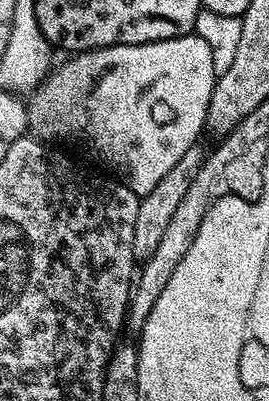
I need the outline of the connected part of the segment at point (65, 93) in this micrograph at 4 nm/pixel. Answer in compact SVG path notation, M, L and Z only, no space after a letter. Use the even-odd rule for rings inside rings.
M193 33L179 35L173 39L160 39L156 43L119 43L113 47L97 47L94 51L82 51L65 59L68 60L61 67L59 64L48 78L35 91L31 92L30 102L27 104L28 131L35 138L49 145L60 145L63 139L69 139L70 142L77 143L82 150L93 151L97 161L102 166L116 171L112 172L115 178L124 182L135 195L143 197L146 193L150 193L150 189L154 189L154 185L158 185L158 181L162 181L162 177L166 177L166 173L170 173L170 169L174 169L174 165L178 165L178 160L185 155L186 149L197 146L199 139L196 138L202 133L205 134L210 93L214 93L214 85L218 76L214 69L214 53L210 53L210 45L206 41L202 41L202 37Z

